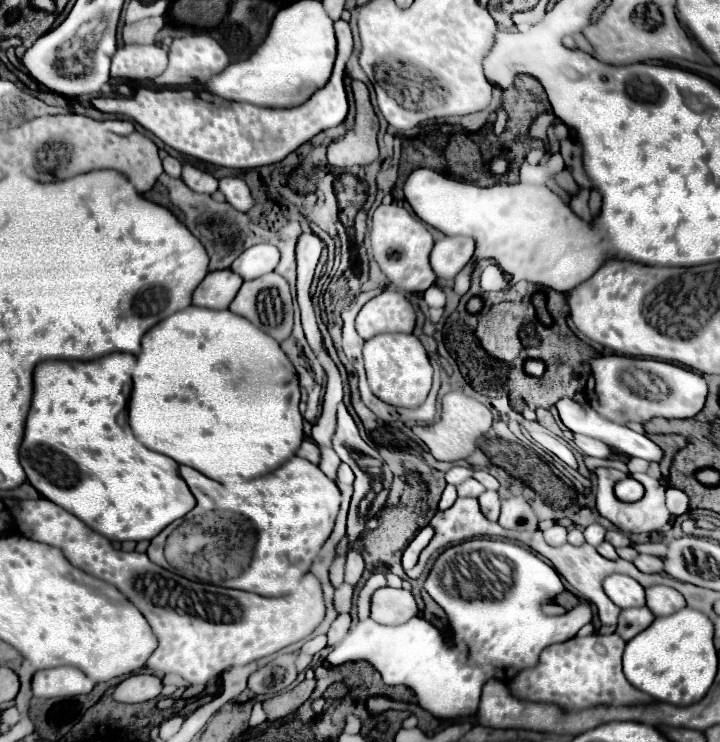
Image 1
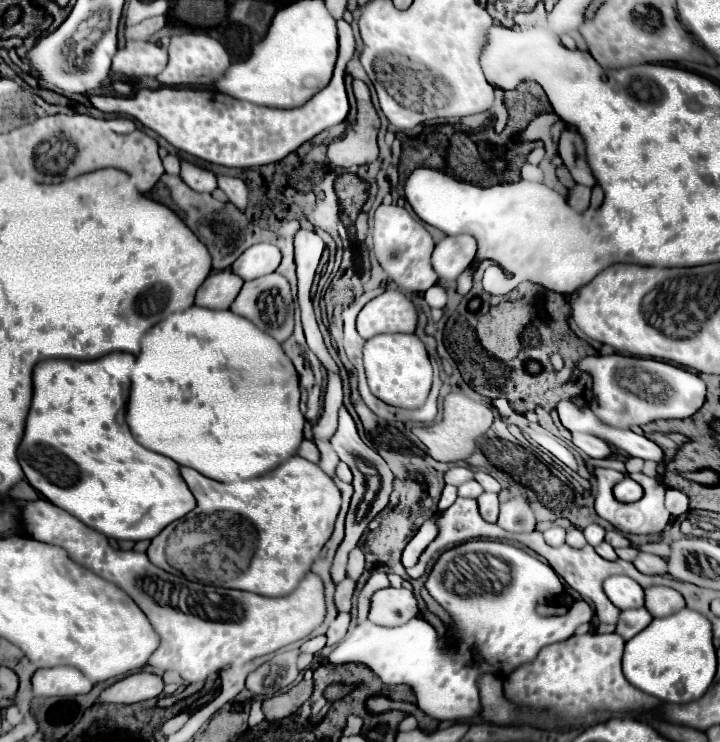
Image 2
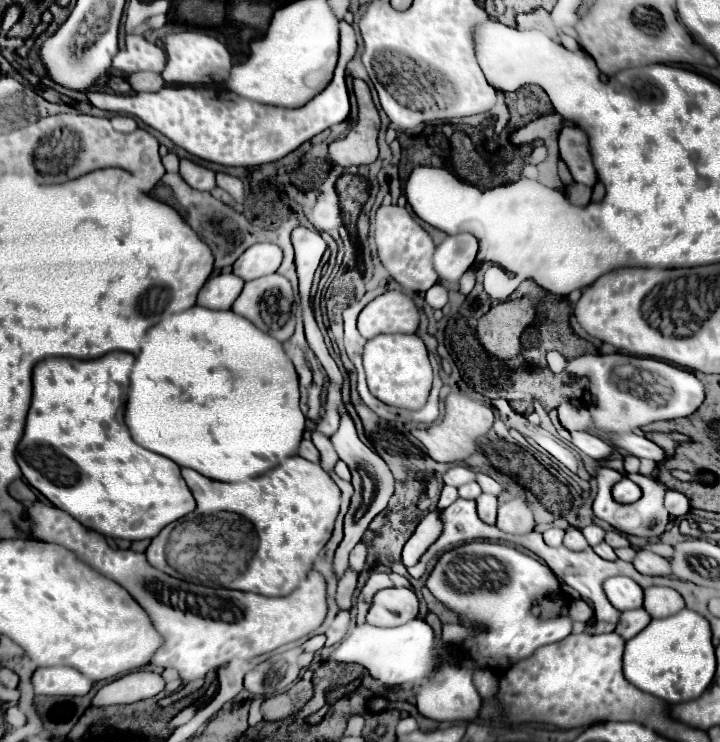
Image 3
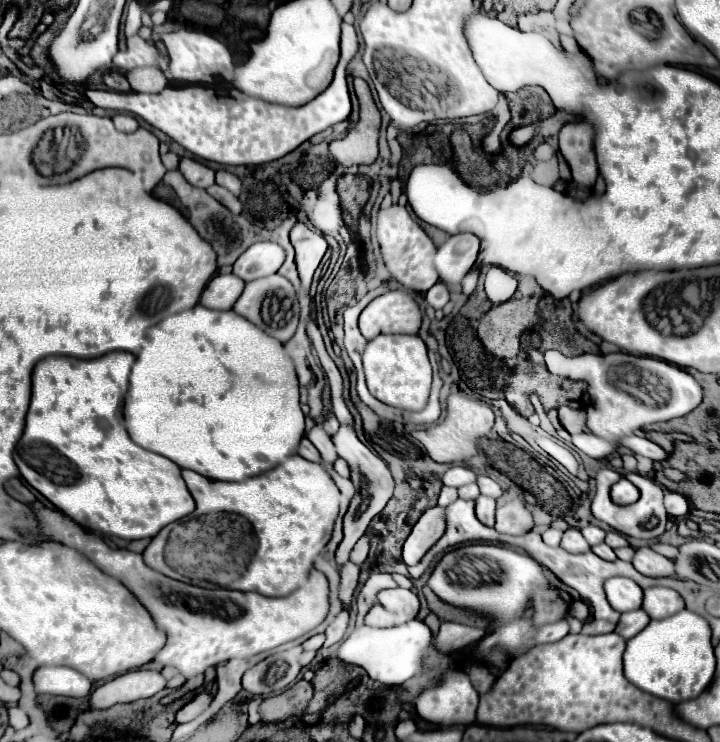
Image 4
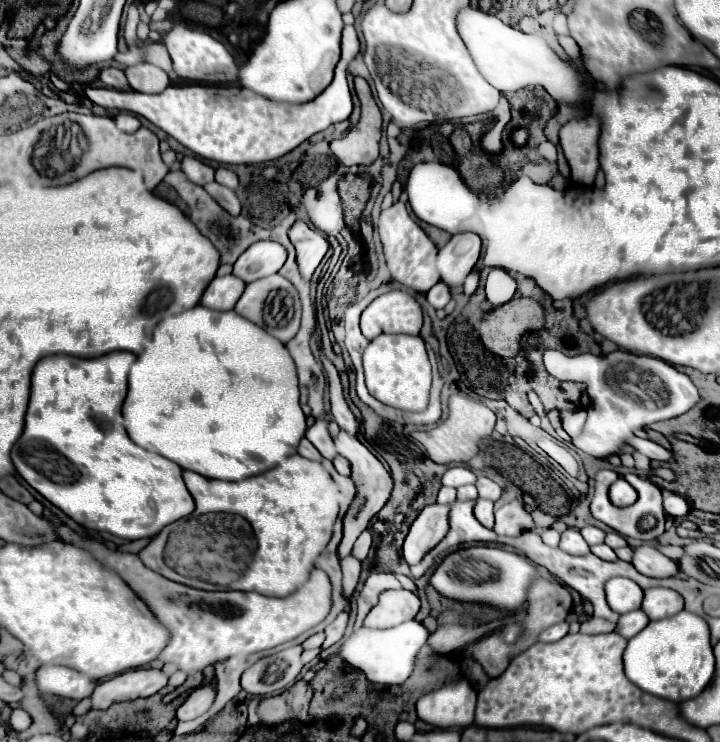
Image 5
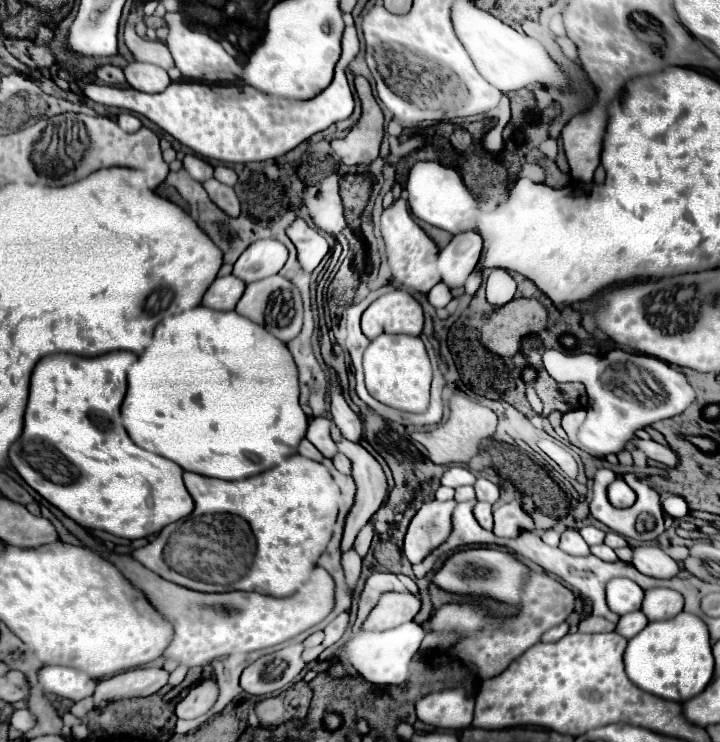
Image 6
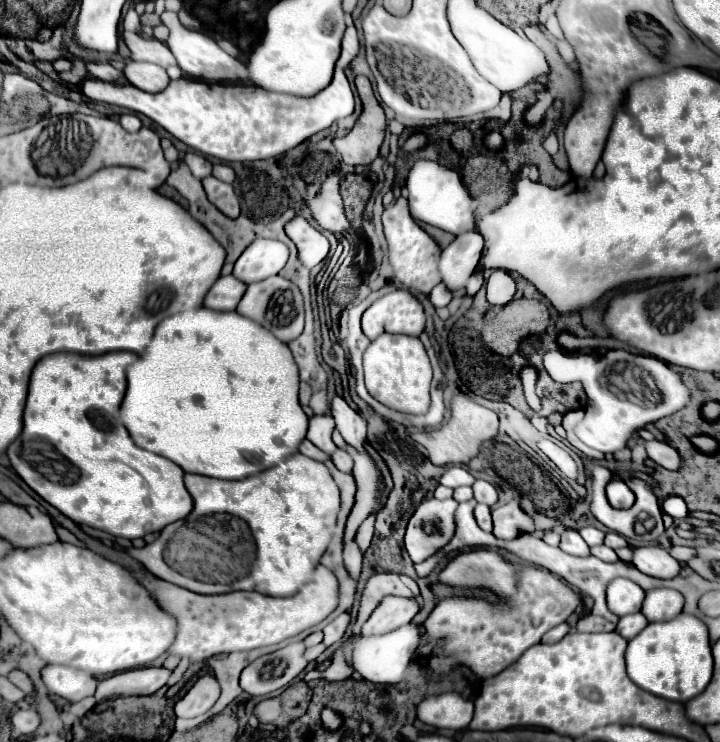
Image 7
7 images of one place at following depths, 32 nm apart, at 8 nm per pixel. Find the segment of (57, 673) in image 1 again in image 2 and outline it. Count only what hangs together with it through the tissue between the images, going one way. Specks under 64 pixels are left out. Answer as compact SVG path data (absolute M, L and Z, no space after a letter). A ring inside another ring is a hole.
M72 666L40 668L32 676L36 696L78 696L92 690L92 682Z

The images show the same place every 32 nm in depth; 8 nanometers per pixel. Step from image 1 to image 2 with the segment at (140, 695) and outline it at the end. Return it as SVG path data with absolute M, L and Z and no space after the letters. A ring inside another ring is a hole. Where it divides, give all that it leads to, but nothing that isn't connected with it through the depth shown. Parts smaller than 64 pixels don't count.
M136 672L104 688L96 698L96 704L128 704L128 702L148 700L156 698L162 692L162 688L164 682L160 676L150 672Z

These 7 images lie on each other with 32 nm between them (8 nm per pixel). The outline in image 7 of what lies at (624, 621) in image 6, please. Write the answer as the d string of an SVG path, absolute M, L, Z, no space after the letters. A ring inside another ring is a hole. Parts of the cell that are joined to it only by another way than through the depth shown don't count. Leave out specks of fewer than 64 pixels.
M640 612L628 614L628 616L622 616L622 618L620 618L620 622L618 622L618 626L616 626L616 632L618 632L622 638L632 640L636 634L640 634L640 632L646 628L646 624L648 624L648 620L646 620Z

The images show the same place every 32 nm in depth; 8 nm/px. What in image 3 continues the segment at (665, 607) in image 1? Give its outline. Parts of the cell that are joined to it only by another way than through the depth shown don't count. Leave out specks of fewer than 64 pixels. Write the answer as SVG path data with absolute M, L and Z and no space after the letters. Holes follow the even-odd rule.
M652 586L644 590L644 610L652 618L666 618L680 612L682 608L684 608L684 598L672 588Z

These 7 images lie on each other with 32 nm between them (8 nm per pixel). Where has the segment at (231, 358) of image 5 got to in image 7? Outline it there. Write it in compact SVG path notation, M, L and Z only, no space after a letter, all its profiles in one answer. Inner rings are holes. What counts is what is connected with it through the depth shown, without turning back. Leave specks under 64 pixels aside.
M202 306L198 310L188 310L188 312L168 316L164 322L158 324L154 338L148 344L146 352L140 356L140 360L128 368L126 378L128 378L128 390L126 390L124 402L120 406L120 418L122 418L124 426L128 428L132 440L140 448L176 462L184 472L204 474L204 476L212 478L212 472L220 472L220 468L224 468L224 472L228 472L228 468L232 468L232 472L236 472L236 476L248 478L248 476L252 476L252 472L256 472L256 474L260 472L260 456L256 456L256 452L268 452L268 468L272 468L278 462L282 462L286 456L296 454L300 442L306 438L308 416L304 414L304 410L298 404L298 368L296 368L290 348L284 342L276 340L276 336L272 336L272 332L268 332L264 326L240 316L238 312L216 312L216 310Z

